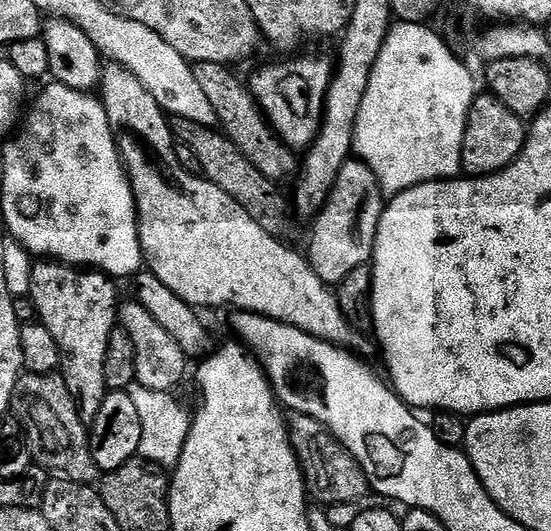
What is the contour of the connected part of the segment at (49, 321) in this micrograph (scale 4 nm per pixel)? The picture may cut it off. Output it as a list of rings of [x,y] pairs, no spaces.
[[[44,258],[33,263],[32,266],[28,296],[37,308],[39,323],[54,338],[56,350],[60,353],[59,367],[62,369],[66,386],[76,403],[80,420],[85,426],[92,425],[98,410],[102,410],[104,397],[110,391],[106,382],[106,346],[110,342],[110,334],[118,324],[116,284],[117,281],[104,272],[91,268],[77,268],[74,264],[62,264],[58,260]]]

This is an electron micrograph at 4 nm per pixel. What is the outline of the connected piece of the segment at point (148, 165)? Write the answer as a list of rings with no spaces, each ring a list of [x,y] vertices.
[[[115,62],[105,63],[100,73],[98,99],[104,105],[106,118],[110,122],[112,133],[116,135],[116,148],[120,151],[121,160],[124,161],[124,171],[128,174],[128,181],[132,183],[132,193],[136,199],[138,238],[144,251],[144,264],[147,271],[156,275],[158,282],[163,282],[165,286],[170,286],[170,290],[174,290],[174,294],[178,294],[178,298],[182,298],[187,304],[192,305],[197,310],[205,310],[204,308],[232,308],[231,310],[253,312],[259,316],[269,316],[278,322],[294,326],[298,330],[302,330],[319,340],[343,346],[348,350],[356,350],[356,347],[360,344],[360,336],[356,333],[359,331],[349,324],[342,314],[337,293],[329,285],[324,284],[322,278],[318,278],[318,274],[314,274],[307,255],[303,251],[295,252],[294,249],[287,248],[284,245],[285,241],[281,237],[266,234],[266,230],[262,230],[262,226],[258,226],[258,222],[254,222],[254,218],[250,218],[250,214],[246,214],[246,210],[242,210],[242,206],[238,206],[238,202],[234,202],[234,198],[230,198],[230,194],[226,194],[226,190],[218,190],[218,186],[214,186],[210,181],[204,179],[203,175],[188,173],[182,167],[180,160],[176,157],[176,144],[174,143],[174,133],[169,117],[164,109],[158,106],[158,102],[154,102],[154,94],[150,94],[142,86],[142,82],[138,82],[138,78],[134,78],[134,74],[130,74],[130,70],[126,70],[121,64]]]

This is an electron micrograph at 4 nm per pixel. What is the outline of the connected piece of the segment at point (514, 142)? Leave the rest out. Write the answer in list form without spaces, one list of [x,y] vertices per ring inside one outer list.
[[[491,94],[477,95],[470,106],[470,114],[466,122],[466,134],[462,142],[462,162],[460,163],[463,175],[468,178],[478,176],[492,176],[508,168],[524,150],[526,139],[525,121],[510,106],[502,106],[498,98]]]

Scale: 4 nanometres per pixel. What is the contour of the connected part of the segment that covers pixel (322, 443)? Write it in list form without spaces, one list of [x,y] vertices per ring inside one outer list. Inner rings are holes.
[[[292,412],[287,417],[286,423],[292,449],[296,452],[296,460],[300,463],[300,471],[304,474],[304,487],[307,495],[317,505],[331,506],[333,504],[341,504],[342,502],[354,502],[369,495],[370,485],[366,474],[362,470],[362,466],[358,466],[356,459],[332,437],[332,433],[328,431],[326,426],[322,426],[322,422],[318,422],[301,412]]]

